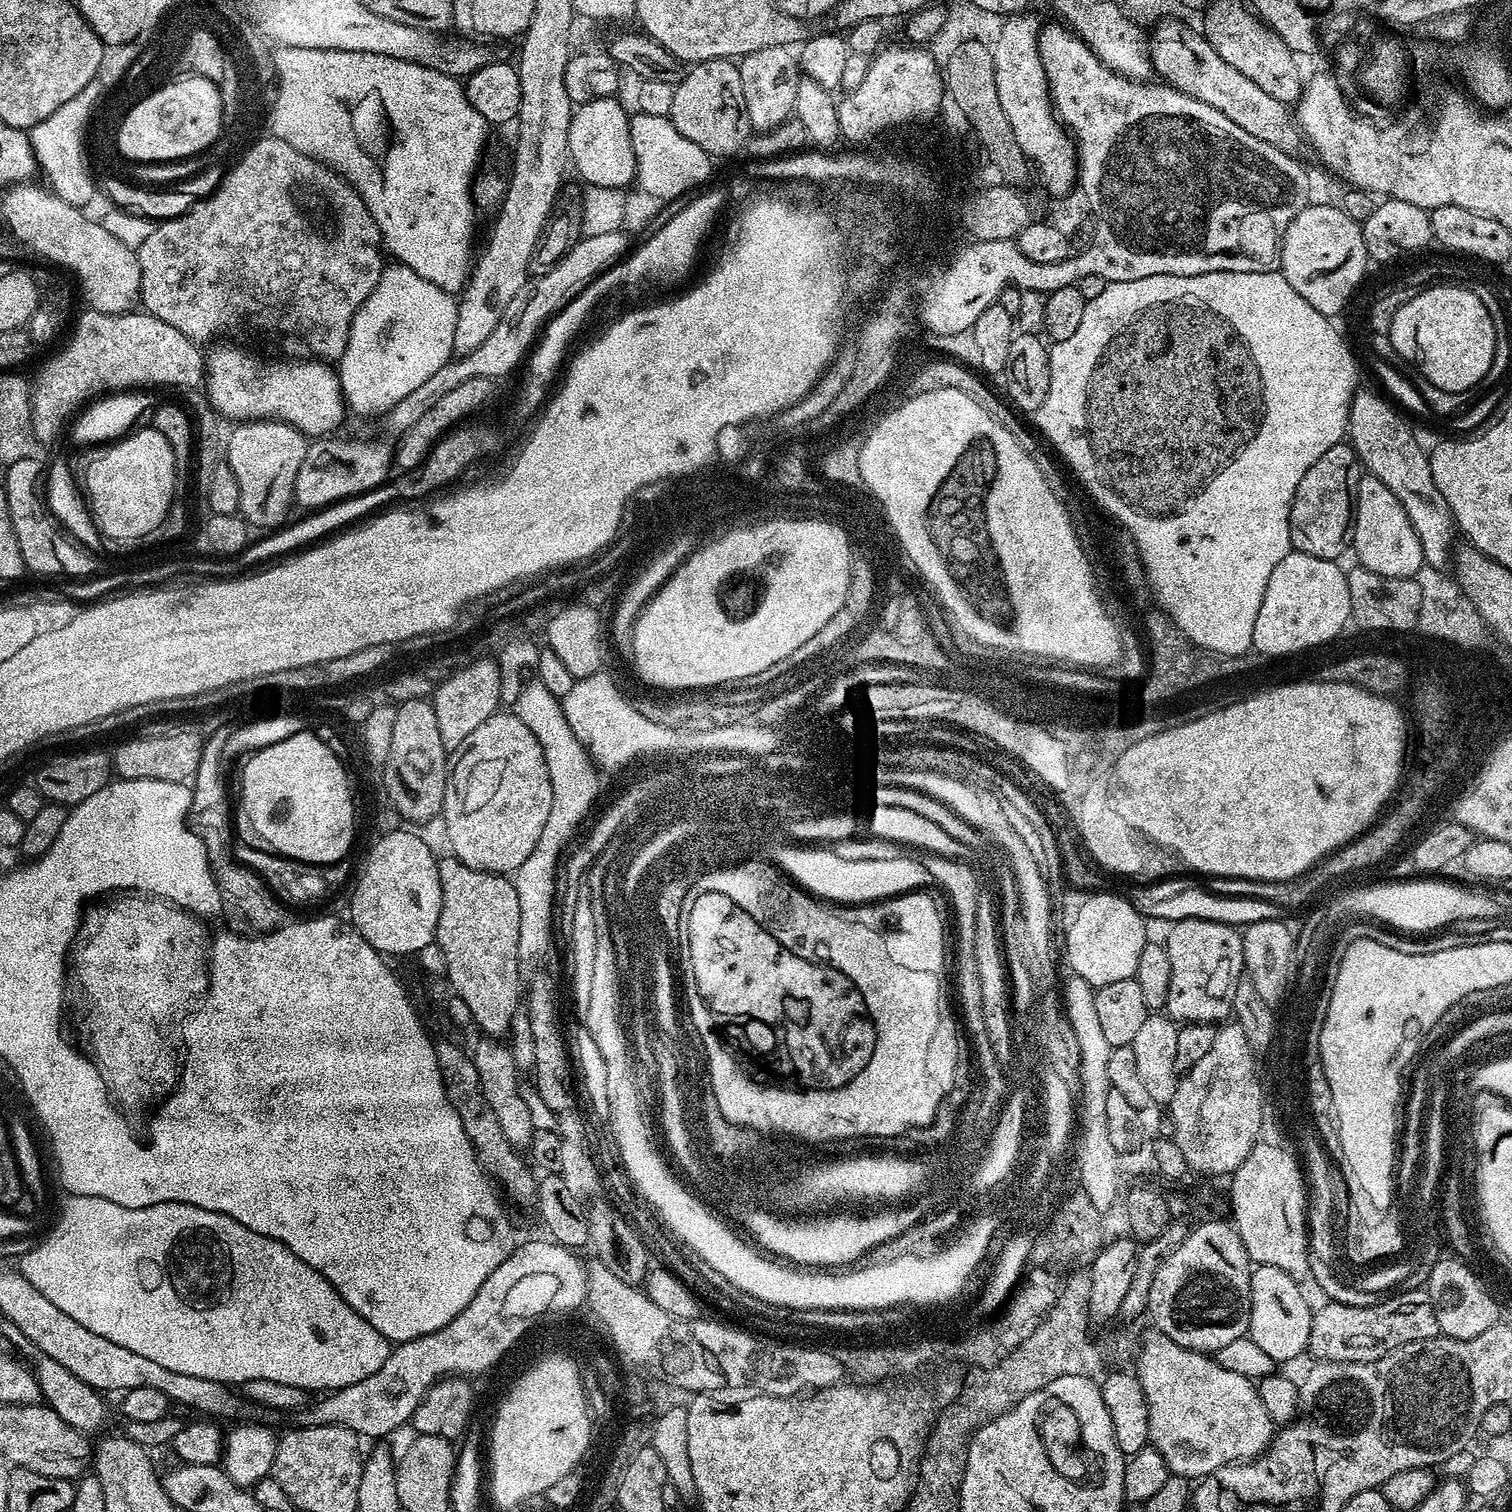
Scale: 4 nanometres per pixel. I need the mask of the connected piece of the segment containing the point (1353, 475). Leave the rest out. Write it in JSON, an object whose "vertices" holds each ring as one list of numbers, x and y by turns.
{"vertices":[[1341,442,1330,446,1298,482,1290,506,1290,538,1297,552,1305,552,1314,558,1339,561,1344,551,1349,551,1352,525,1356,522,1358,486,1362,465,1351,443]]}

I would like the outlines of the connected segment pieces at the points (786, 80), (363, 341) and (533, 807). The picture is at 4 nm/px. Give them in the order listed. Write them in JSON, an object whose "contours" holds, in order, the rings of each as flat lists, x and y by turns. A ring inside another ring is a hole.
{"contours":[[[771,47,741,57,739,77,751,129,755,131,773,129,795,113,794,101,802,78,797,57,791,49]],[[389,263,378,278,378,286,374,286,370,298,362,302,350,322,346,350,338,361,345,405,360,416,376,416,379,412,380,415,387,414,398,402,402,402,402,398,406,398,406,394,422,386,426,378,442,370,442,366,453,359,454,326,458,326,458,300,453,293,434,286,434,282,426,282,426,278,422,278,422,274,414,274,410,266]],[[508,710,497,711,495,716,486,718,454,750,448,770,448,785,445,790,442,821,449,836,451,855,474,870,516,873,522,862,533,853,546,818,550,815,550,774,546,770,546,758,538,738,530,734,530,726]]]}

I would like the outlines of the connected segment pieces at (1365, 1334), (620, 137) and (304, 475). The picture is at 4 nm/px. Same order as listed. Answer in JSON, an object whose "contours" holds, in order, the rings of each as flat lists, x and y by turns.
{"contours":[[[1420,1287,1399,1292,1384,1298,1389,1300,1381,1299,1374,1305,1325,1302,1321,1308,1317,1307,1312,1314,1308,1352,1316,1355,1317,1361,1370,1362,1381,1360,1386,1354,1398,1350,1398,1346,1439,1336,1438,1318,1434,1318,1434,1302,1430,1302,1428,1291]],[[607,96,606,98,598,98,597,100,591,100,585,104,579,105,572,113,572,121,570,122,570,130,568,131,568,155,570,157,571,167,576,168,576,172,585,180,585,185,594,188,619,188,621,190,627,189,627,184,630,185,636,179,636,159,634,158,634,146,630,142,630,126,628,125,630,119,630,112,627,112,622,105,619,104,619,99,616,96]],[[316,438,298,466,298,478,292,491,293,501,306,510,321,510,348,497,362,496,365,492,380,487,389,479,388,467,393,467,394,452,391,447,376,440,332,440]]]}

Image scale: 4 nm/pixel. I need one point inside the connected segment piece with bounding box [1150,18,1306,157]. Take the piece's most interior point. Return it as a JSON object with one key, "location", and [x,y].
{"location":[1183,55]}

